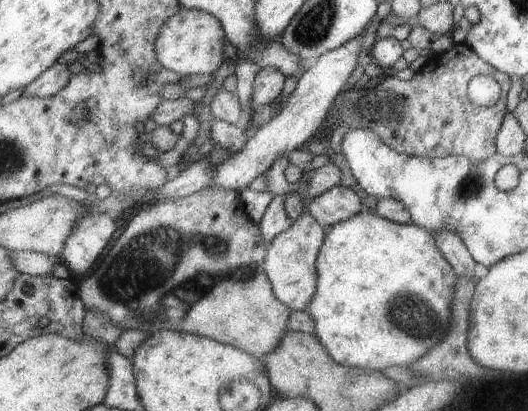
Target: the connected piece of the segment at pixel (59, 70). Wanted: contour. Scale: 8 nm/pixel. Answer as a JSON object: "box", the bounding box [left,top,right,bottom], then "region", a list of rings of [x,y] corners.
{"box":[21,62,73,97],"region":[[[56,62],[46,69],[44,73],[41,73],[40,77],[32,80],[24,88],[21,97],[52,97],[70,81],[73,75],[70,73],[68,65]]]}

